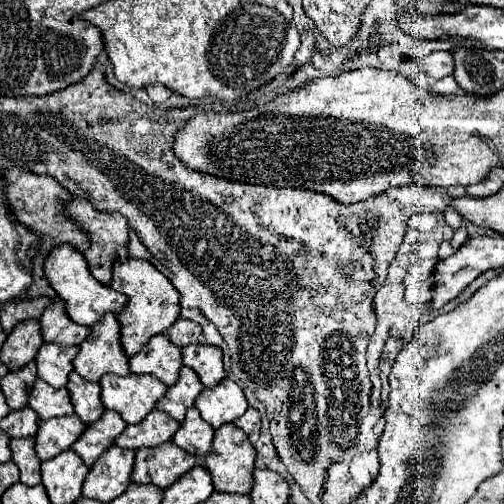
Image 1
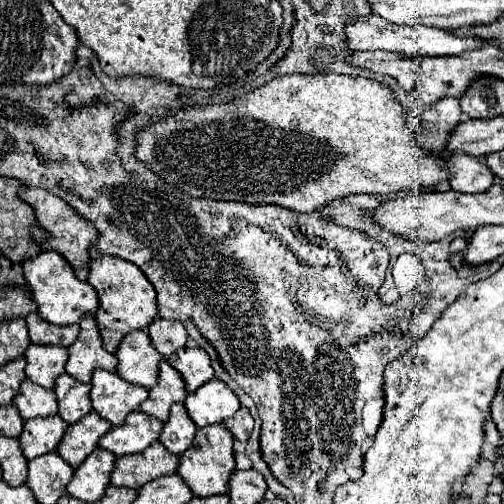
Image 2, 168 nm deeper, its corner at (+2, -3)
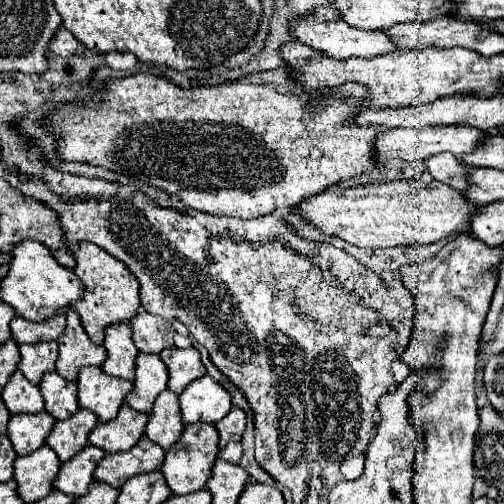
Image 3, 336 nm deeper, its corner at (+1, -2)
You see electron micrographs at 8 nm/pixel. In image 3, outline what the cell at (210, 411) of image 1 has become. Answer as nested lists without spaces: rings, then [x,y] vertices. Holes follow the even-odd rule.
[[[210,375],[192,381],[180,395],[180,411],[184,423],[218,423],[232,409],[230,393]]]

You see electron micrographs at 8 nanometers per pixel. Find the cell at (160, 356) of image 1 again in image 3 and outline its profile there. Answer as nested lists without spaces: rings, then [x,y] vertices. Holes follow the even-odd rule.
[[[128,323],[110,325],[106,329],[104,347],[108,351],[108,359],[104,361],[102,369],[112,377],[134,381],[134,377],[136,377],[136,367],[134,365],[136,365],[138,349],[132,341],[130,325]]]

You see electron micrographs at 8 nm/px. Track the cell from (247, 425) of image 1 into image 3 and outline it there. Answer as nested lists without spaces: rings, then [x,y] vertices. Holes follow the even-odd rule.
[[[234,407],[230,415],[226,415],[222,421],[216,423],[216,429],[220,433],[220,447],[226,447],[230,441],[240,441],[246,429],[246,413]]]

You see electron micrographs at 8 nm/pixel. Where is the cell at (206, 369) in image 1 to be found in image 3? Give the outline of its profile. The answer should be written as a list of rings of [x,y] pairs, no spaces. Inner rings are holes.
[[[168,347],[160,353],[162,361],[168,365],[170,381],[168,389],[174,393],[182,393],[194,379],[204,377],[206,367],[200,361],[200,351],[194,347],[188,349],[178,349],[178,347]]]

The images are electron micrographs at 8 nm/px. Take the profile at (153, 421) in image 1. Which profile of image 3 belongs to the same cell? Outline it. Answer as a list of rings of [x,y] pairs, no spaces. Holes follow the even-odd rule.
[[[122,405],[118,417],[108,423],[98,423],[92,433],[88,435],[88,441],[106,453],[114,451],[128,451],[132,449],[142,437],[148,423],[146,413],[138,413],[130,409],[128,405]]]

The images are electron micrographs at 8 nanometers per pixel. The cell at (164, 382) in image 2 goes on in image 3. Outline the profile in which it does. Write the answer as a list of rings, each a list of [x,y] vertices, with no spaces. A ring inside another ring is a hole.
[[[140,353],[136,359],[134,391],[126,397],[126,403],[142,413],[152,413],[156,397],[168,389],[168,369],[158,355]]]

